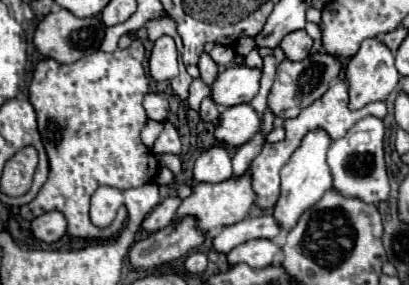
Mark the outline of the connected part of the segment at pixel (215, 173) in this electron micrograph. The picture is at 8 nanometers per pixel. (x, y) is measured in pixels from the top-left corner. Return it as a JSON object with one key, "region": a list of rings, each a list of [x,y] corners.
{"region":[[[221,144],[209,148],[195,160],[193,176],[197,182],[209,182],[209,184],[219,184],[223,180],[229,180],[233,176],[229,152]]]}

